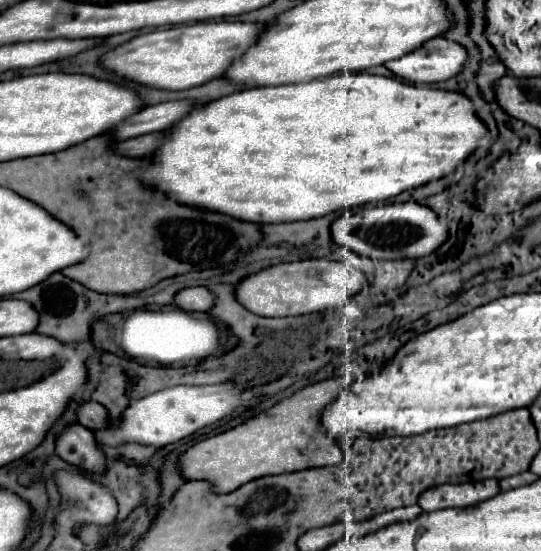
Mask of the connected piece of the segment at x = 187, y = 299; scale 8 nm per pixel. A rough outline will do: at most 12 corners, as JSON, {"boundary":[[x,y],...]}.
{"boundary":[[206,286],[184,288],[176,306],[186,312],[208,312],[216,296]]}

